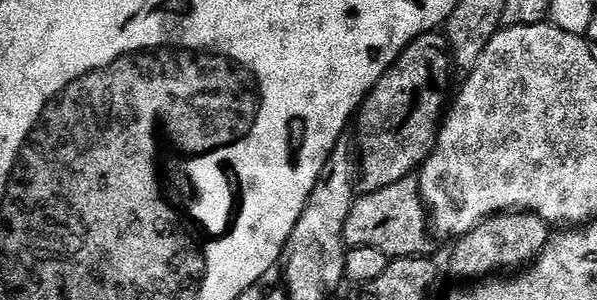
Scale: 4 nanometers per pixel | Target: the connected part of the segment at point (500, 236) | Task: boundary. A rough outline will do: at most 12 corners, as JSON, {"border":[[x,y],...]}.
{"border":[[496,214],[451,243],[456,280],[527,267],[550,226]]}

